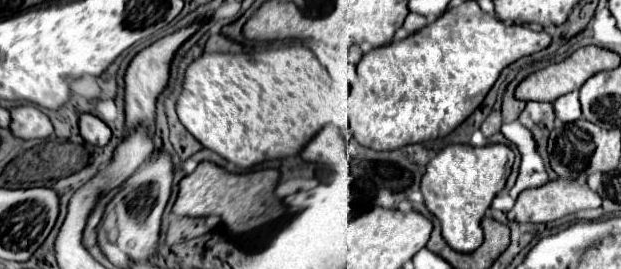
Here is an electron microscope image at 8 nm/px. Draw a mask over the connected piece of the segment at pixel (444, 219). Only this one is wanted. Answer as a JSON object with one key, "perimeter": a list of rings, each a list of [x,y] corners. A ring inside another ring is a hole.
{"perimeter":[[[451,144],[443,148],[429,164],[421,180],[425,206],[441,220],[445,242],[457,252],[473,252],[483,244],[481,218],[491,200],[505,188],[513,166],[513,150],[507,144],[487,144],[481,148],[469,144]]]}

